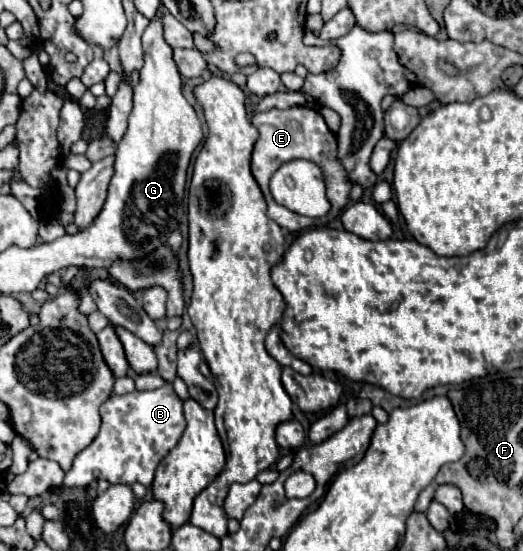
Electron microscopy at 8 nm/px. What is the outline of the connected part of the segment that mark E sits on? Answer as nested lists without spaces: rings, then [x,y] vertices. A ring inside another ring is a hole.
[[[292,106],[292,108],[286,108],[286,110],[272,108],[272,110],[266,110],[266,112],[256,112],[252,116],[252,124],[260,132],[260,138],[256,140],[254,152],[252,152],[252,174],[254,174],[254,180],[258,182],[264,198],[266,198],[268,216],[276,224],[280,224],[282,228],[286,228],[290,232],[300,232],[304,228],[318,228],[318,226],[324,226],[330,220],[334,220],[348,206],[352,182],[348,178],[346,168],[338,160],[338,140],[336,140],[336,134],[330,132],[330,128],[326,126],[326,122],[320,116],[320,112],[316,112],[312,108],[306,108],[306,106]],[[294,158],[312,160],[312,162],[316,162],[322,168],[322,172],[326,176],[326,198],[332,204],[332,208],[330,208],[330,212],[326,216],[322,216],[322,218],[306,218],[306,216],[290,212],[288,208],[282,208],[280,204],[274,202],[274,198],[272,198],[272,194],[268,190],[268,182],[270,182],[272,174],[284,162],[294,160]]]

